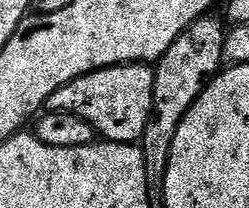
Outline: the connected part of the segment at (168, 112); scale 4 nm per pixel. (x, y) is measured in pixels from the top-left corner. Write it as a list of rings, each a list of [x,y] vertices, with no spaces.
[[[205,16],[194,20],[182,36],[166,48],[166,52],[161,56],[160,61],[154,66],[154,100],[150,108],[150,120],[146,122],[146,128],[143,129],[143,136],[140,141],[140,147],[143,152],[143,159],[146,163],[146,184],[148,190],[153,192],[162,192],[165,188],[166,168],[169,167],[170,150],[173,148],[174,137],[177,136],[178,124],[190,112],[190,108],[198,100],[198,96],[208,87],[209,82],[220,73],[225,65],[224,61],[224,35],[226,26],[223,21],[212,18],[216,16]]]

